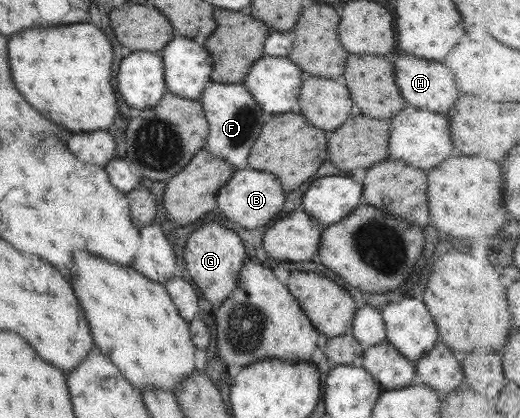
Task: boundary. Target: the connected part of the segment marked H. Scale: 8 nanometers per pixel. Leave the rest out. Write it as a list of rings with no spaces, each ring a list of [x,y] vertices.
[[[402,57],[394,61],[394,79],[396,87],[402,95],[402,99],[418,109],[428,109],[434,113],[446,113],[452,103],[456,101],[456,87],[452,81],[452,73],[448,67],[434,63],[434,61],[422,61],[416,57]]]

